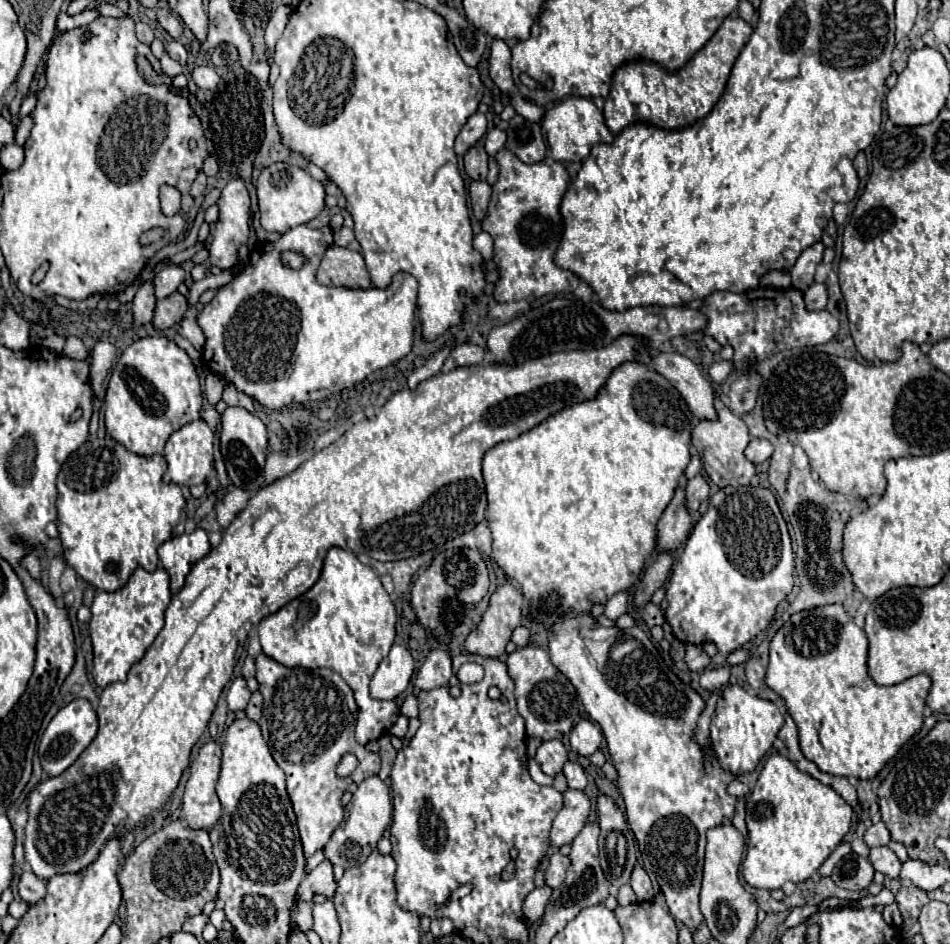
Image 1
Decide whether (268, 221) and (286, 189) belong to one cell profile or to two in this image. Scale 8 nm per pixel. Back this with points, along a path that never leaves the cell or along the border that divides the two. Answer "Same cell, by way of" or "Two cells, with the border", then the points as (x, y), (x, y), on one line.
Same cell, by way of (278, 208)

